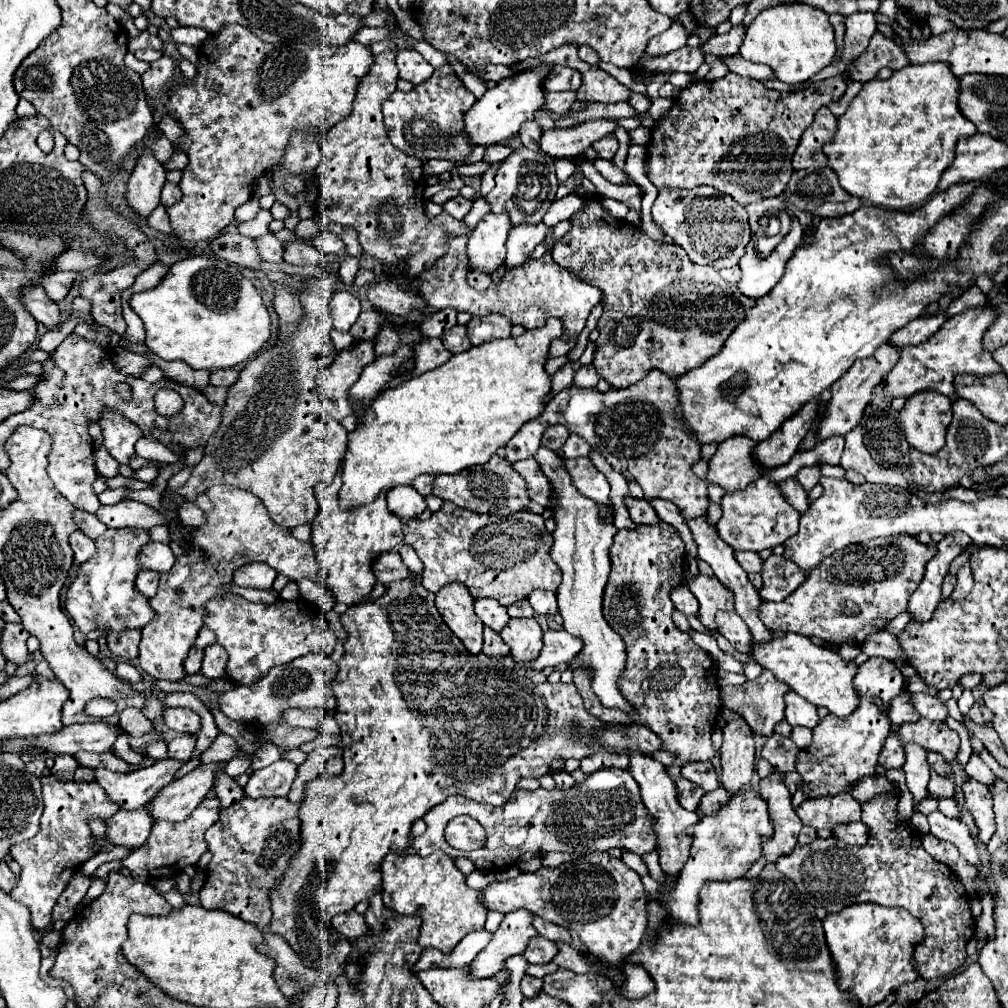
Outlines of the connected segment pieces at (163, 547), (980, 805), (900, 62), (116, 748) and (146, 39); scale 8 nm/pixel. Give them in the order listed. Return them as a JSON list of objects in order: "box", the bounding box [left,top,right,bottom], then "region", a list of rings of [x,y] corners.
[{"box":[138,542,176,572],"region":[[[152,542],[148,546],[142,548],[140,556],[138,556],[142,568],[146,570],[156,570],[156,572],[168,572],[174,562],[176,562],[176,556],[172,554],[170,546],[168,544],[160,544],[160,542]]]},{"box":[964,780,994,842],"region":[[[968,780],[964,784],[964,800],[966,808],[972,812],[976,826],[980,828],[978,840],[988,842],[994,834],[994,812],[992,812],[992,794],[986,784],[980,784],[976,780]]]},{"box":[848,32,909,84],"region":[[[876,32],[872,36],[866,52],[848,70],[848,78],[852,82],[862,82],[864,84],[864,82],[870,82],[872,78],[876,78],[878,70],[884,67],[895,71],[909,64],[906,54],[898,43],[882,36],[880,32]]]},{"box":[113,733,144,765],"region":[[[126,733],[117,738],[113,745],[113,752],[118,758],[122,758],[132,765],[138,765],[144,759],[141,754],[133,752],[129,745],[128,734]]]},{"box":[128,30,162,52],"region":[[[144,30],[144,32],[140,32],[134,38],[134,42],[128,44],[128,50],[130,52],[136,52],[140,48],[158,48],[158,50],[162,50],[162,40],[158,36],[154,36],[154,34],[150,34],[148,30]]]}]

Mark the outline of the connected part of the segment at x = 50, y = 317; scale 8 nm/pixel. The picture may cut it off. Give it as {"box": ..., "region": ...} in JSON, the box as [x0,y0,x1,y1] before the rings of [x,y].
{"box":[22,286,62,330],"region":[[[36,286],[36,288],[26,288],[24,294],[22,294],[22,300],[24,300],[24,306],[28,306],[28,310],[32,312],[32,316],[42,322],[48,330],[56,330],[62,322],[60,318],[60,308],[54,300],[50,300],[44,292],[42,286]]]}

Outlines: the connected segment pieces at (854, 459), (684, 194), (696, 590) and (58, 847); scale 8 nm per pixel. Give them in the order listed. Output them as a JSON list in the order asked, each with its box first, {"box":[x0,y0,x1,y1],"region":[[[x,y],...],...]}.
[{"box":[840,426,912,490],"region":[[[856,426],[844,438],[846,438],[846,448],[844,448],[844,454],[842,454],[842,460],[840,460],[840,466],[844,470],[860,472],[866,478],[866,482],[884,482],[884,484],[890,484],[890,486],[906,488],[906,490],[912,488],[912,482],[906,480],[900,472],[886,470],[872,460],[870,452],[864,446],[864,430],[860,426]]]},{"box":[652,186,750,270],"region":[[[708,186],[678,192],[670,192],[666,188],[658,194],[652,206],[652,218],[678,246],[686,250],[692,262],[706,264],[716,270],[738,266],[738,260],[744,256],[744,248],[750,240],[746,208],[736,204],[730,196],[720,196]]]},{"box":[688,576,734,634],"region":[[[696,576],[696,578],[688,580],[688,588],[696,596],[696,600],[700,602],[698,620],[712,634],[718,632],[714,616],[716,616],[718,610],[734,610],[732,594],[714,576],[712,578],[708,578],[708,576]]]},{"box":[10,776,120,932],"region":[[[42,776],[42,796],[44,796],[44,814],[42,814],[42,828],[40,832],[26,840],[26,842],[18,842],[12,846],[10,856],[20,864],[22,874],[18,878],[16,888],[12,890],[12,898],[16,902],[22,902],[24,906],[30,908],[32,912],[32,926],[38,932],[48,932],[52,930],[52,908],[58,900],[58,896],[62,894],[62,890],[66,888],[66,884],[70,882],[70,878],[80,870],[80,866],[94,856],[90,844],[92,844],[92,832],[88,826],[88,816],[98,816],[100,820],[106,820],[108,816],[116,814],[120,808],[116,808],[116,804],[112,804],[108,800],[108,796],[104,796],[104,790],[98,786],[98,782],[90,782],[90,784],[82,784],[82,782],[58,782],[54,776]]]}]

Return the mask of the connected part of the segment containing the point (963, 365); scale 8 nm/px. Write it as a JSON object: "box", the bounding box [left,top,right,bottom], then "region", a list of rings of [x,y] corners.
{"box":[882,306,1000,400],"region":[[[990,306],[982,308],[968,308],[962,314],[956,314],[948,318],[942,328],[930,336],[928,340],[916,344],[916,346],[904,346],[902,356],[898,364],[882,376],[884,394],[888,398],[908,398],[916,392],[934,390],[944,396],[950,396],[956,400],[952,380],[956,374],[996,374],[1000,372],[1000,366],[992,360],[990,352],[984,352],[982,348],[982,336],[988,330],[988,324],[996,320],[996,310]]]}

